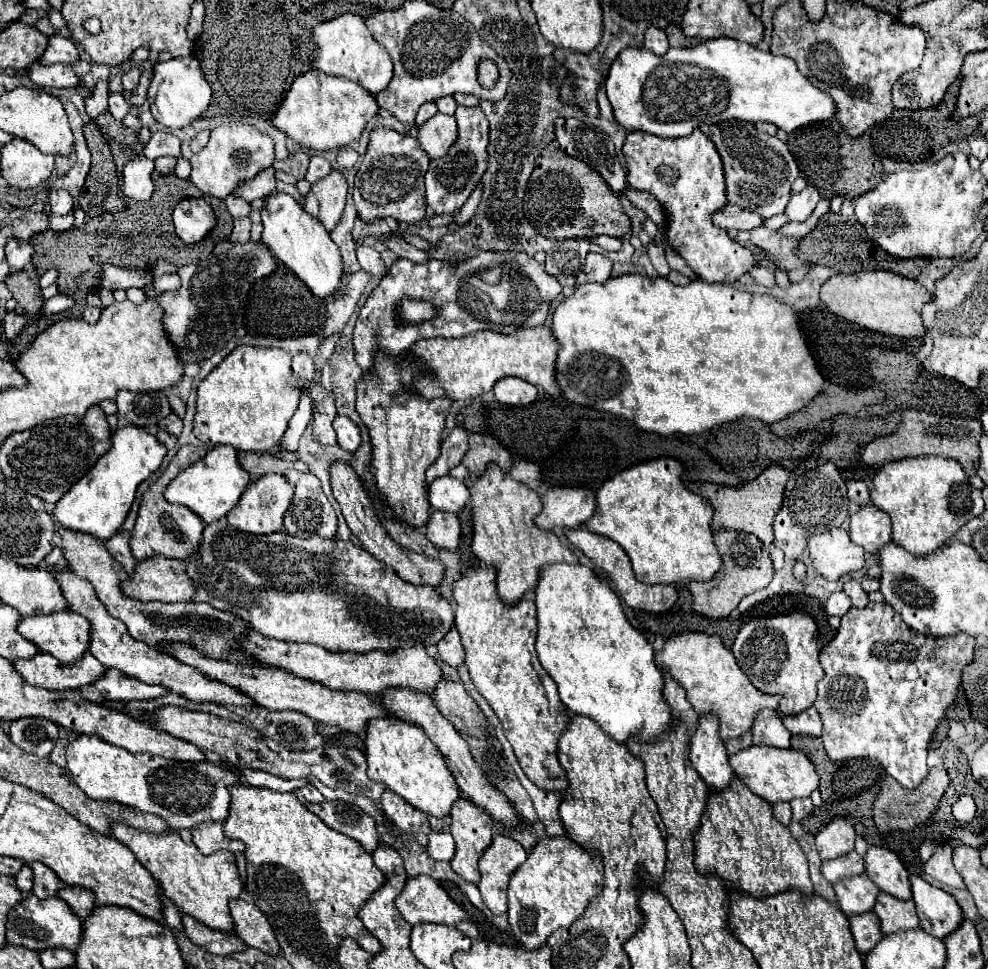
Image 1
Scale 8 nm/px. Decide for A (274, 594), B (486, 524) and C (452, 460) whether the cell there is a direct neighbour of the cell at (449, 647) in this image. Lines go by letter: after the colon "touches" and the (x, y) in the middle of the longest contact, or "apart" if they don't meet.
A: touches (442, 638)
B: apart
C: apart

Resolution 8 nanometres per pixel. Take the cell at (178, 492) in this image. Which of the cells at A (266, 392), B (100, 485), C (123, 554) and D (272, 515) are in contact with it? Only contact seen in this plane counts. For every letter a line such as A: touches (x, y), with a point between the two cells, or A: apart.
A: touches (226, 445)
B: apart
C: apart
D: touches (238, 500)

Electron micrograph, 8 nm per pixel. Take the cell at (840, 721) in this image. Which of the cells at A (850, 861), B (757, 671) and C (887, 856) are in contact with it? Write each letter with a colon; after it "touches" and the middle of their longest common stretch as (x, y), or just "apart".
A: apart
B: touches (822, 678)
C: apart

